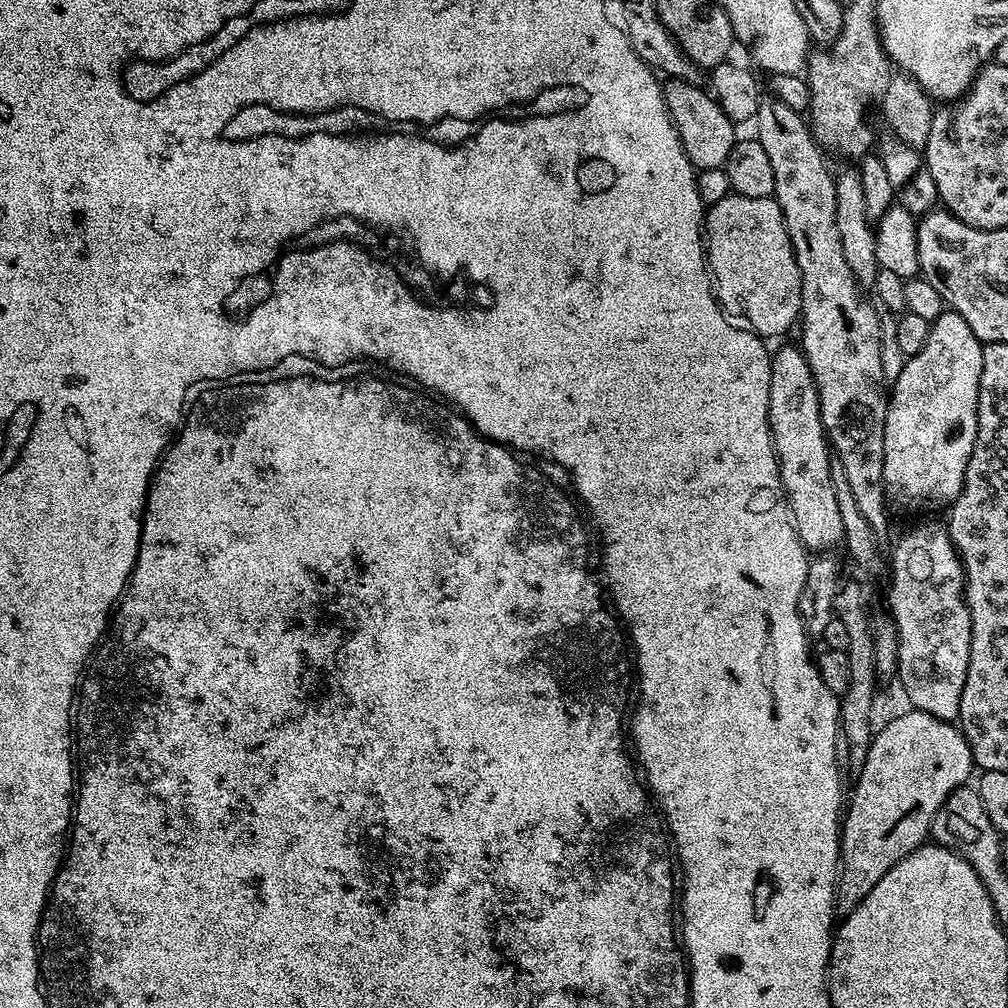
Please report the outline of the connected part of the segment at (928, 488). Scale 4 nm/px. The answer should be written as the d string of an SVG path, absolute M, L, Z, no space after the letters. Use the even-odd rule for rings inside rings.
M945 310L937 320L931 321L928 337L922 350L918 350L916 356L907 357L901 373L891 381L888 409L886 410L886 454L884 455L884 490L889 501L897 500L904 508L936 508L939 504L951 505L952 501L958 498L964 485L966 466L970 462L970 454L974 450L976 431L978 430L976 419L978 418L978 390L982 378L983 353L984 344L976 337L974 330L970 330L966 318L962 318L954 311Z

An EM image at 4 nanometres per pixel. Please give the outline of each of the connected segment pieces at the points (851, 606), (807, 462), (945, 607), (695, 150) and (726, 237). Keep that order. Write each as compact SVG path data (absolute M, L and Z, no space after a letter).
M852 580L849 584L848 581L841 583L840 592L836 596L835 615L845 624L850 637L850 646L847 650L850 678L844 695L839 697L840 723L842 725L843 743L845 745L848 743L848 764L852 767L852 772L856 774L862 770L862 766L866 762L868 748L872 744L874 733L870 724L870 710L872 700L878 691L872 616L870 611L868 612L867 604L868 592L858 581Z
M792 344L771 353L768 425L776 456L780 460L780 481L784 495L788 497L788 510L792 513L796 532L805 548L816 554L824 554L844 538L834 483L831 481L834 453L824 432L820 398L810 362L804 357L804 349Z
M920 524L917 528L912 528L896 544L896 549L892 552L892 589L888 592L888 604L890 615L896 622L896 633L898 634L898 658L896 659L895 671L900 672L898 682L905 688L909 695L911 707L917 712L934 714L934 718L955 721L960 715L962 706L962 686L966 684L966 670L970 662L970 634L972 633L972 623L970 622L970 610L968 603L964 601L964 562L956 552L955 546L948 533L947 527L940 524Z
M669 79L667 83L663 85L664 101L672 119L672 125L676 127L676 132L680 135L688 161L697 170L723 168L730 150L736 145L738 139L737 125L720 109L720 103L715 98L705 89L705 93L703 92L700 84L673 79Z
M730 194L722 198L722 202L711 205L706 212L706 263L714 281L716 301L724 309L725 316L743 322L757 336L780 336L801 319L802 278L784 215L773 197L746 198Z

